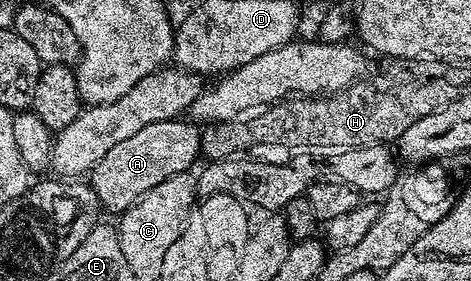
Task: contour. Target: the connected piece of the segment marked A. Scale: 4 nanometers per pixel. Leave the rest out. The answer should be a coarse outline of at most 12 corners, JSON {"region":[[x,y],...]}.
{"region":[[154,121],[90,173],[105,212],[129,211],[201,158],[201,128]]}

